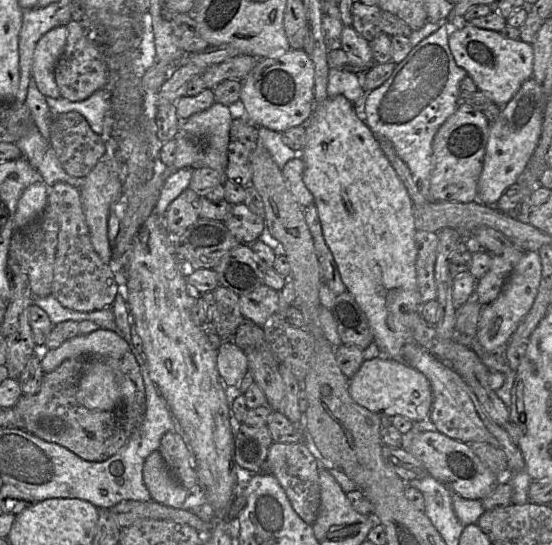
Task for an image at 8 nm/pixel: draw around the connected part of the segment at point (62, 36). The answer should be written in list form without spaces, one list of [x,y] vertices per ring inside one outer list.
[[[56,26],[38,41],[33,59],[32,76],[45,97],[61,97],[55,80],[55,67],[67,43],[67,26]]]

